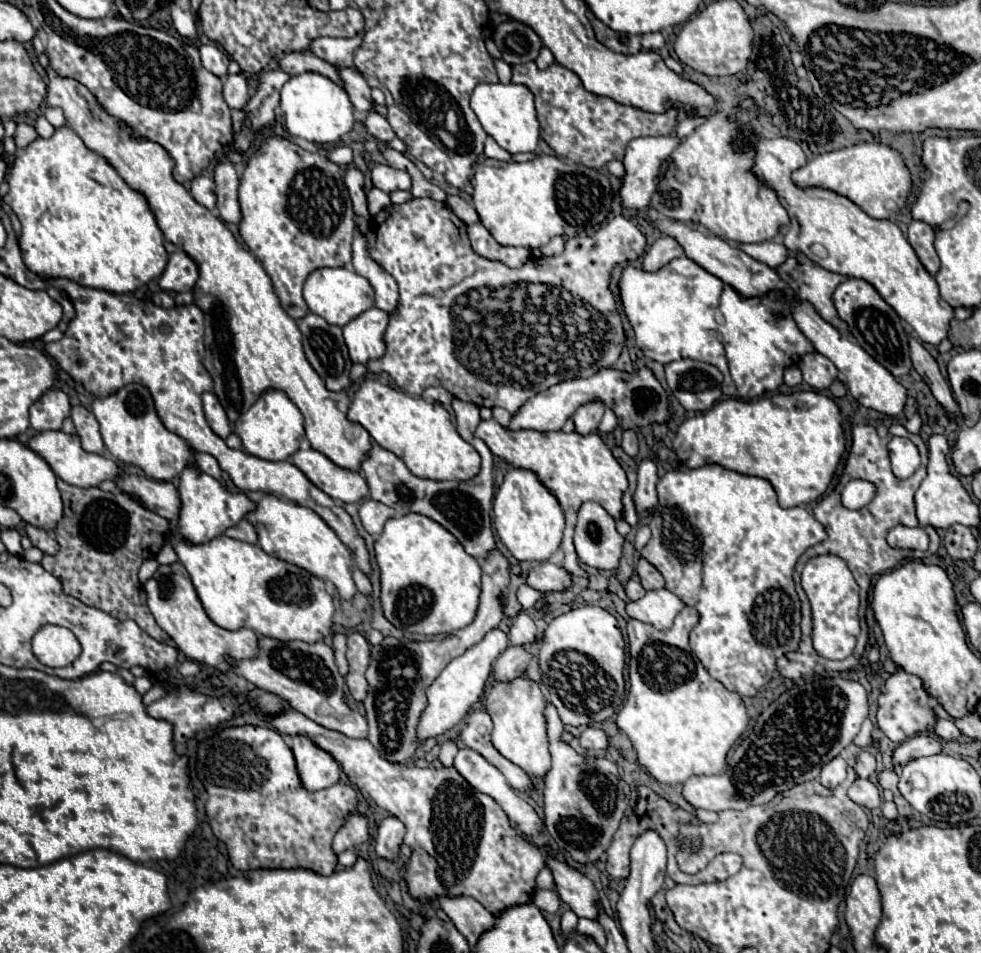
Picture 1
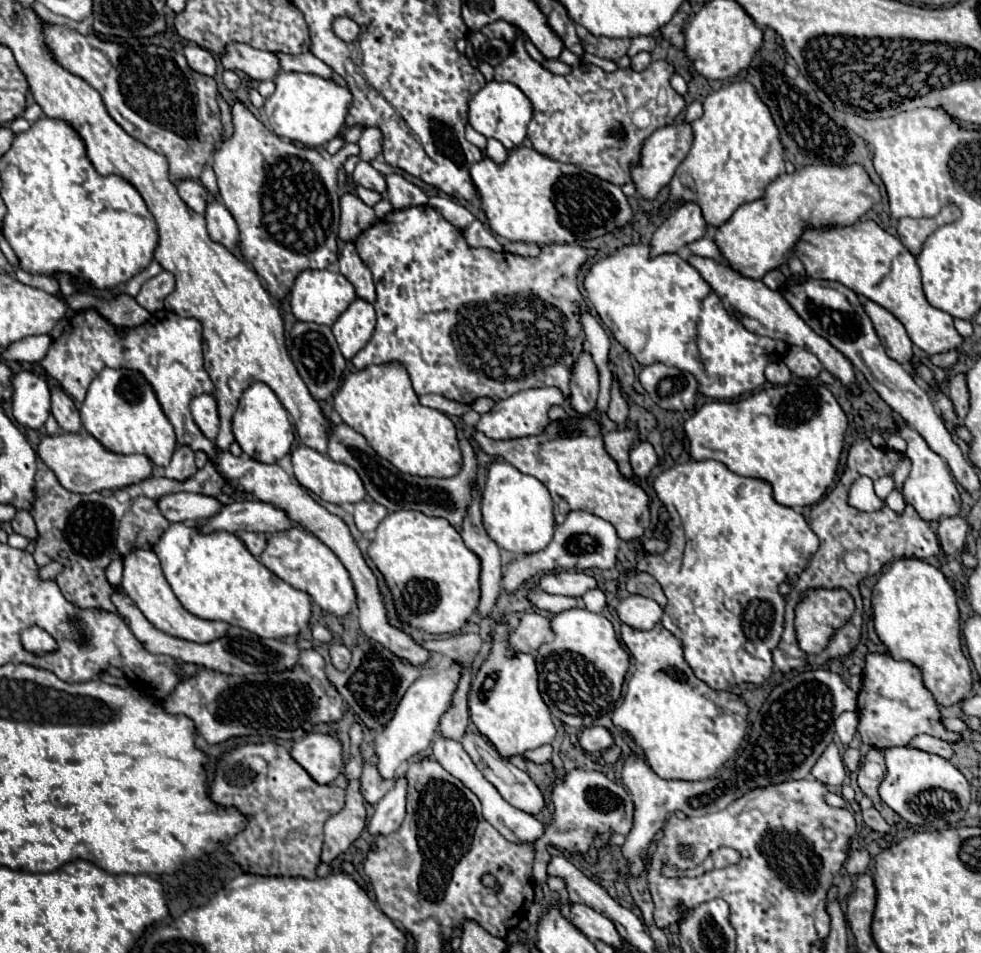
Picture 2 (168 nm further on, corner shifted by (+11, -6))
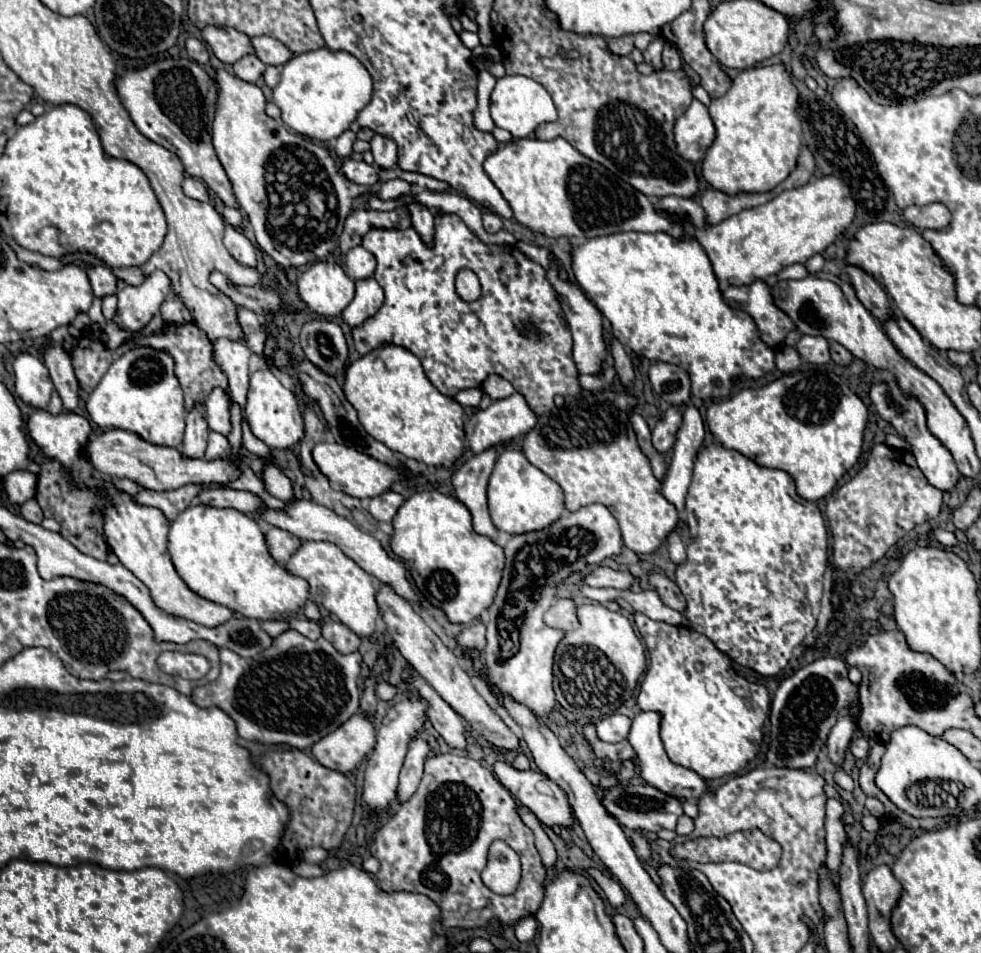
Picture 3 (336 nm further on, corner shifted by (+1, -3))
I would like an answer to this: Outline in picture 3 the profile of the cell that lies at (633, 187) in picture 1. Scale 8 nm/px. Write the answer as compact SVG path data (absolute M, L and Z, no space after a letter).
M695 98L687 112L673 126L677 154L687 162L701 162L707 148L715 140L715 126L709 110Z

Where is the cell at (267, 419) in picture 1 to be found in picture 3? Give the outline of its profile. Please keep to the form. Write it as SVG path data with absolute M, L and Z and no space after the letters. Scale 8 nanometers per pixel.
M269 368L255 370L251 374L249 382L251 382L251 386L249 386L247 404L245 404L245 420L251 428L251 432L261 442L265 442L271 450L295 446L303 438L303 418L301 418L293 392L289 388L285 388Z

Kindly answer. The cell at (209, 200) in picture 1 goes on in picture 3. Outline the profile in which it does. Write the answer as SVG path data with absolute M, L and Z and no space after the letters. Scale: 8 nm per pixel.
M185 176L185 180L183 180L183 192L185 192L189 198L195 198L195 200L199 200L199 202L209 202L209 200L211 200L205 182L199 180L199 178Z

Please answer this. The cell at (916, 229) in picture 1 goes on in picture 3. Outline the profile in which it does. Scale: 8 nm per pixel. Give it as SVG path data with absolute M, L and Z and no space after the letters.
M929 204L929 206L909 206L903 210L905 220L913 226L913 228L945 228L949 226L951 220L951 212L943 206L943 204Z

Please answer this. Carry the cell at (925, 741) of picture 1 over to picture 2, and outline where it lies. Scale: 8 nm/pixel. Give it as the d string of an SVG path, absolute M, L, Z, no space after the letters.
M917 735L911 745L917 747L917 749L921 749L921 751L927 751L927 753L941 755L945 759L951 759L953 757L953 745L947 743L947 741L943 741L943 739L931 737L931 735Z

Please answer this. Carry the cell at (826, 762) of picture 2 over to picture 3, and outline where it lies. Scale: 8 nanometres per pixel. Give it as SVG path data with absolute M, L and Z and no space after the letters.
M841 716L837 720L837 724L835 724L835 728L829 734L829 740L827 740L827 756L839 768L845 762L845 750L849 748L849 742L853 738L855 728L857 726L855 726L855 722L849 716Z

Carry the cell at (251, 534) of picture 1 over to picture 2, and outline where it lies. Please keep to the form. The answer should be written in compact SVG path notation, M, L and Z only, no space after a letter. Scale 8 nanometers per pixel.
M239 531L237 533L241 537L241 541L245 543L245 547L259 557L265 551L265 543L267 543L267 535L265 533L249 533L249 531Z

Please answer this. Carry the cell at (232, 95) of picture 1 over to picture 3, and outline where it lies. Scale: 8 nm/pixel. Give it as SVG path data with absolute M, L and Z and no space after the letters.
M245 56L233 64L233 72L245 82L255 82L265 72L265 64L257 56Z

